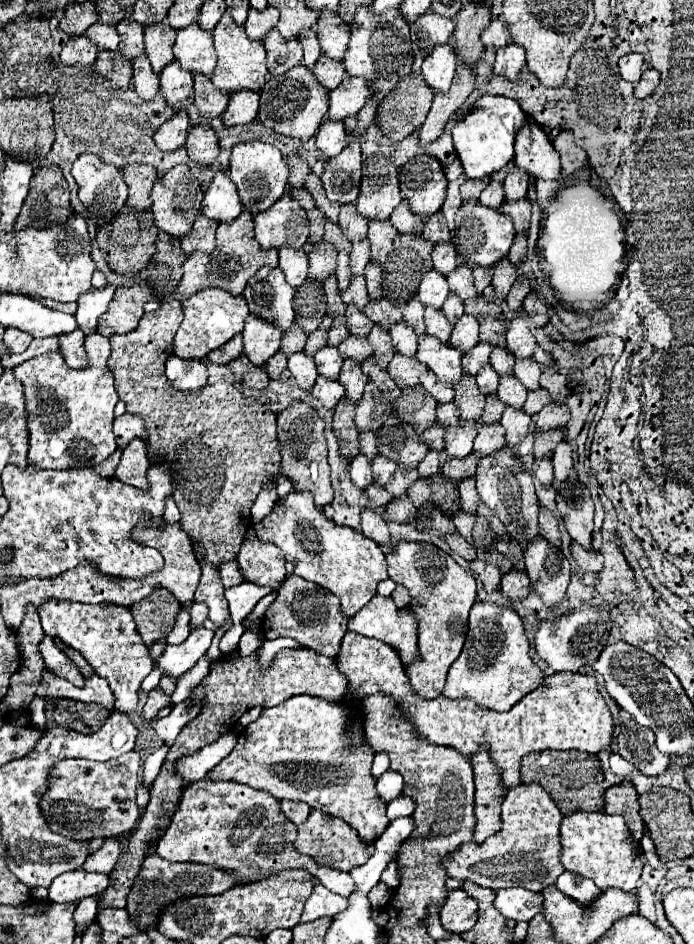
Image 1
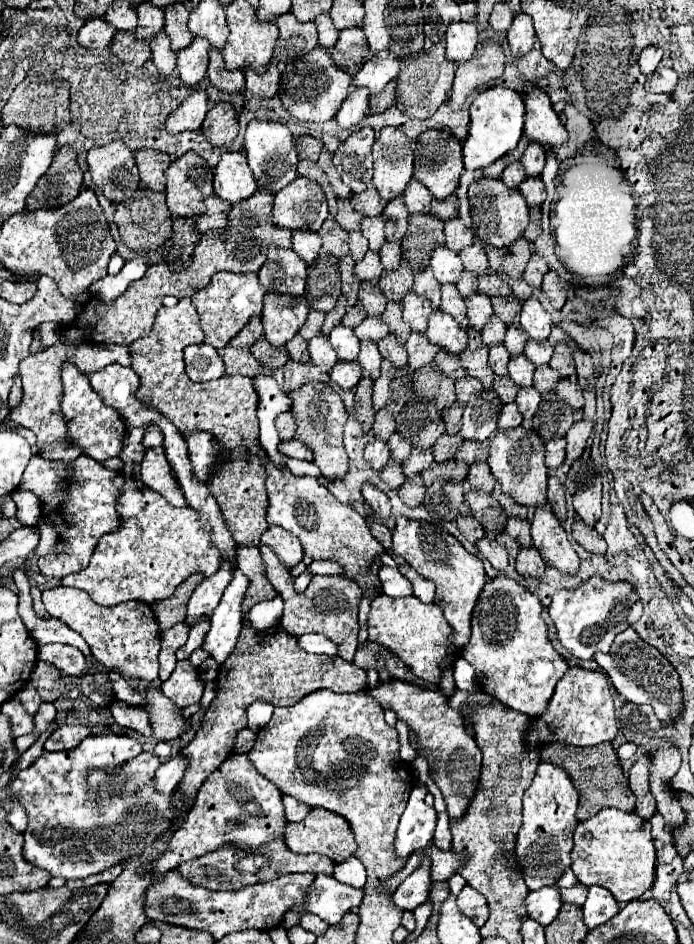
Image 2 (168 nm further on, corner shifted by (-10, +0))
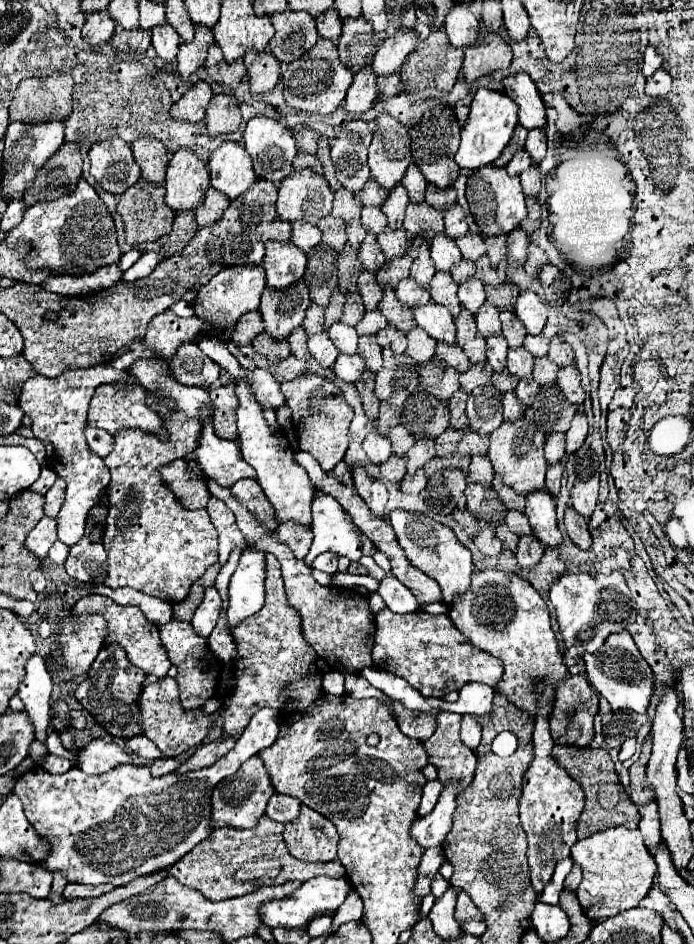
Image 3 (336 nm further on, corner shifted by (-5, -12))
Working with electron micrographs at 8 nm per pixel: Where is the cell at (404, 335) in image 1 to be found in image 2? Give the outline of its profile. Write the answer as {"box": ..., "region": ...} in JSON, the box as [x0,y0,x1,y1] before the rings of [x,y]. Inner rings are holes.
{"box":[403,292,431,332],"region":[[[415,292],[407,294],[403,300],[403,322],[411,326],[413,332],[427,332],[427,320],[431,316],[431,304],[427,298],[417,296]]]}

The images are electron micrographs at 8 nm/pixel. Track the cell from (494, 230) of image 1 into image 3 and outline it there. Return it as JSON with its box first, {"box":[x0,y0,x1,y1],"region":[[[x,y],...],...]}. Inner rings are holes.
{"box":[466,164,526,236],"region":[[[486,164],[486,168],[478,168],[478,172],[472,172],[466,184],[466,198],[470,204],[470,212],[484,236],[510,234],[526,216],[520,176],[510,176],[506,168],[496,168],[492,164]]]}

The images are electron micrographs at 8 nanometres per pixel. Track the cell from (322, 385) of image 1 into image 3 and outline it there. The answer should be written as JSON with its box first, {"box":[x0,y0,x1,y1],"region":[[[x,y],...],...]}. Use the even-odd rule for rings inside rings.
{"box":[332,354,366,382],"region":[[[340,354],[332,366],[334,374],[344,380],[344,382],[356,382],[362,372],[366,368],[366,362],[362,360],[360,354],[354,354],[354,356],[348,356],[348,354]]]}

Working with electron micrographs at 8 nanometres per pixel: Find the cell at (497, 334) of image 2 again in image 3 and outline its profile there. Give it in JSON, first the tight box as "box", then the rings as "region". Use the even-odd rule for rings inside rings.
{"box":[476,304,500,336],"region":[[[482,304],[480,310],[476,312],[476,324],[482,336],[490,336],[490,334],[498,334],[500,332],[500,320],[498,320],[498,308],[494,308],[492,304]]]}

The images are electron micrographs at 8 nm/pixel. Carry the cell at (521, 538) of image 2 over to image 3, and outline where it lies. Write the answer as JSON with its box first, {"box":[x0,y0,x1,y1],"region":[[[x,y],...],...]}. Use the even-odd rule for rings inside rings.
{"box":[506,510,532,536],"region":[[[508,510],[508,514],[506,514],[506,524],[508,524],[508,528],[510,528],[514,534],[518,534],[518,536],[532,532],[530,522],[526,520],[526,514],[524,514],[524,512],[518,512],[518,510]]]}

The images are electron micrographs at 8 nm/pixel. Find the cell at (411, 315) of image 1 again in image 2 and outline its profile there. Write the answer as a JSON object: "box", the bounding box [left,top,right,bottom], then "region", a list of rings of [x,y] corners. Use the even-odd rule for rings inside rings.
{"box":[413,268,441,310],"region":[[[425,268],[425,270],[421,270],[421,272],[415,276],[415,288],[413,288],[413,290],[415,290],[419,296],[427,296],[427,300],[431,300],[433,310],[439,310],[439,302],[441,302],[439,282],[433,278],[431,268]]]}

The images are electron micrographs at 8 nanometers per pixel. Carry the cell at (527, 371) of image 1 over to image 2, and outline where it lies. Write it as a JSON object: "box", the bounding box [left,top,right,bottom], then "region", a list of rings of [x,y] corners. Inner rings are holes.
{"box":[525,340,553,368],"region":[[[529,340],[529,342],[525,344],[525,356],[527,356],[527,360],[531,360],[531,364],[533,364],[535,368],[549,364],[551,354],[553,354],[553,348],[549,346],[547,340],[545,340],[545,342]]]}

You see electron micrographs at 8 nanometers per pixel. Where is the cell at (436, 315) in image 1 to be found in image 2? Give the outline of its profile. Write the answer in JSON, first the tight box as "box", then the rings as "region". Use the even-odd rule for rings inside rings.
{"box":[441,284,465,324],"region":[[[455,284],[441,286],[441,312],[451,314],[459,324],[465,324],[465,302],[459,296]]]}

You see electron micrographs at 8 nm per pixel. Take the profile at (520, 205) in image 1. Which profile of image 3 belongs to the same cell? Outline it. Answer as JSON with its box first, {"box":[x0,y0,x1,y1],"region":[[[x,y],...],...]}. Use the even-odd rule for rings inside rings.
{"box":[520,166,540,196],"region":[[[530,166],[528,170],[524,170],[520,174],[522,178],[522,188],[526,196],[538,196],[540,192],[540,168],[538,166]]]}

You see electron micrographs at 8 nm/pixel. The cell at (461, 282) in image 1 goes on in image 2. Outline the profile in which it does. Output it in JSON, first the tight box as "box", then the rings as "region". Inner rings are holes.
{"box":[461,242,487,272],"region":[[[475,242],[473,246],[465,248],[465,252],[461,254],[461,260],[463,260],[463,266],[471,272],[485,272],[487,270],[487,256],[485,256],[485,250],[481,248],[479,242]]]}

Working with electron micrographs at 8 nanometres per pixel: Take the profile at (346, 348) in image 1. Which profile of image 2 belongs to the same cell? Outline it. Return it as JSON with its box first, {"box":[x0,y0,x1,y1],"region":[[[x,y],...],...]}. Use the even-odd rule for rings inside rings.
{"box":[355,318,389,342],"region":[[[365,318],[357,328],[355,334],[359,340],[369,340],[369,342],[379,342],[379,338],[383,338],[385,334],[389,334],[387,326],[381,322],[381,318]]]}

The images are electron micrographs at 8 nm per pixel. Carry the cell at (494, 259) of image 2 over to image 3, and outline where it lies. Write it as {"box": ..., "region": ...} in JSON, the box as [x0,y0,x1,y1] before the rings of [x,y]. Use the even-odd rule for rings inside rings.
{"box":[486,234,506,266],"region":[[[504,234],[502,236],[488,236],[486,246],[488,246],[488,258],[490,258],[492,266],[498,266],[498,262],[506,254],[506,236]]]}

